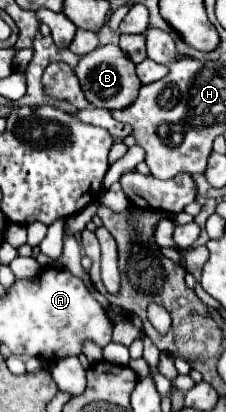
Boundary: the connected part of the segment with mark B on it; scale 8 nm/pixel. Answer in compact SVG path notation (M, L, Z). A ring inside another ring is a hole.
M101 45L95 51L81 57L75 67L75 75L79 77L85 99L101 109L125 109L129 107L141 89L141 81L135 77L135 63L129 61L127 55L117 45Z

